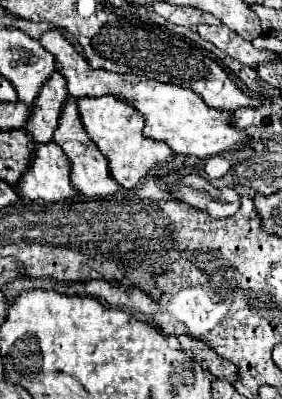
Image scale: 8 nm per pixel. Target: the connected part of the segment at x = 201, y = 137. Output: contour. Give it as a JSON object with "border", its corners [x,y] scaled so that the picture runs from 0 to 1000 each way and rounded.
{"border":[[[199,70],[170,75],[142,95],[142,110],[199,140],[206,180],[227,185],[227,195],[241,206],[241,231],[255,241],[284,246],[284,241],[404,236],[411,246],[468,261],[518,296],[511,341],[589,356],[624,386],[730,396],[730,391],[759,391],[780,381],[837,381],[837,376],[879,366],[879,356],[887,356],[879,336],[823,311],[823,296],[830,296],[823,281],[745,271],[695,231],[681,231],[667,221],[631,221],[617,211],[567,211],[518,190],[411,185],[411,180],[383,180],[383,175],[319,170],[312,150],[291,135],[277,135],[270,120]]]}

